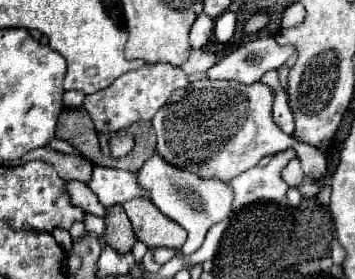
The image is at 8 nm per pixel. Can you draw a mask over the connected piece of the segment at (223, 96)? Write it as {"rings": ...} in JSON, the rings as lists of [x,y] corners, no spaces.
{"rings":[[[197,80],[187,88],[173,92],[171,100],[155,114],[157,152],[173,166],[195,172],[197,176],[215,176],[231,180],[241,172],[259,164],[263,156],[293,148],[311,178],[321,178],[327,168],[327,158],[317,148],[297,142],[287,136],[271,118],[273,90],[269,86],[239,84],[235,80]]]}

